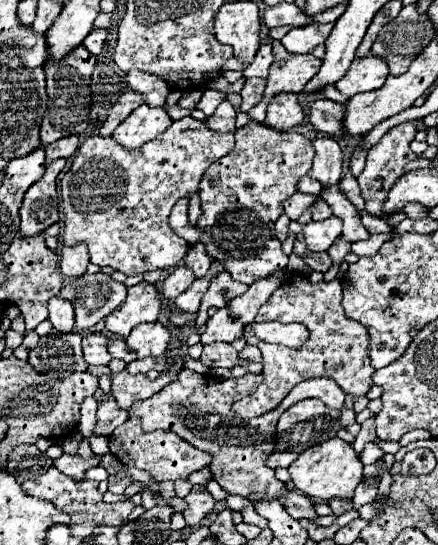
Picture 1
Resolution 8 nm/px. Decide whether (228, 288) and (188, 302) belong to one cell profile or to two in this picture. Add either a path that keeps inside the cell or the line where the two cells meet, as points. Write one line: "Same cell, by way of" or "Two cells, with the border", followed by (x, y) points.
Two cells, with the border (196, 315), (199, 311), (204, 293), (206, 293), (206, 291), (208, 290), (210, 283), (225, 270)

